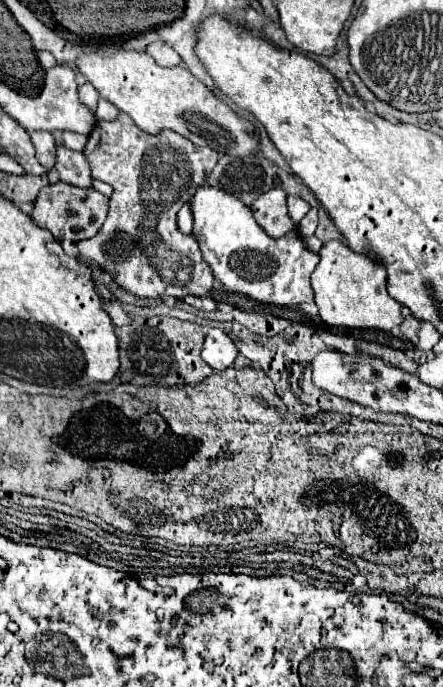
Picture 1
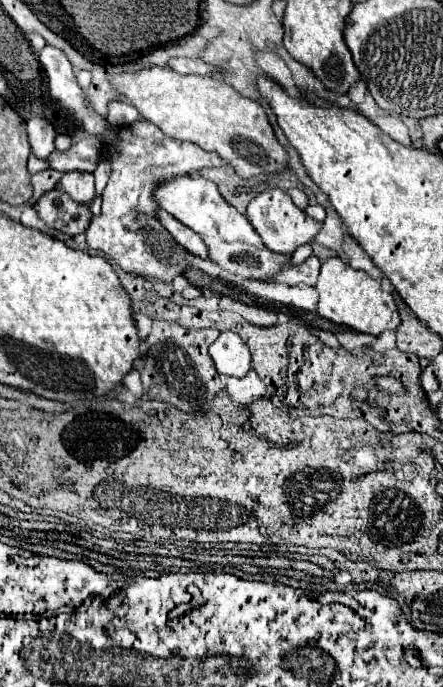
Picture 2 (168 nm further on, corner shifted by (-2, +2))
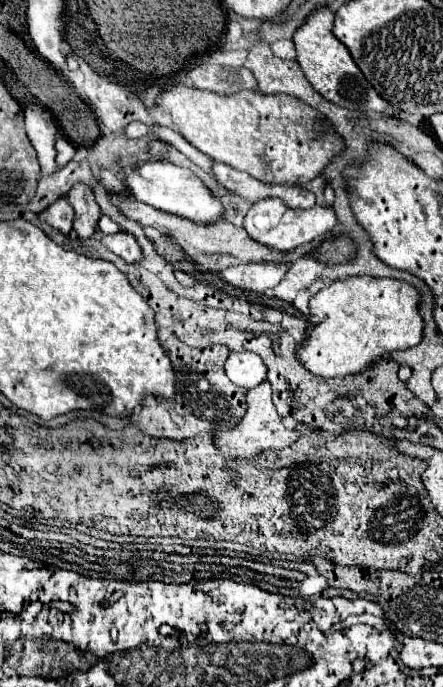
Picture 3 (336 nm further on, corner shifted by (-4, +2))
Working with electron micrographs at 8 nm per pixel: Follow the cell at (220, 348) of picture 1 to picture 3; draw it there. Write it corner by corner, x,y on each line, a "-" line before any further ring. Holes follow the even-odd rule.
232,352
226,360
228,378
244,390
252,390
262,384
266,380
266,372
266,364
254,352

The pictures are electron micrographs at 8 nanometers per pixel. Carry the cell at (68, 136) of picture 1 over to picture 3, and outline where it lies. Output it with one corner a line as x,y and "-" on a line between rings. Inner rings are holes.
58,136
56,138
56,164
58,164
58,168
60,166
64,166
64,164
68,164
72,158
74,158
74,146
64,138
64,136

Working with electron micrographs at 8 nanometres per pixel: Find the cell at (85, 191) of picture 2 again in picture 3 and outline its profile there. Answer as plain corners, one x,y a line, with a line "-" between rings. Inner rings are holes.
76,184
70,190
68,200
74,206
74,230
76,230
78,238
80,240
92,238
94,232
98,230
98,220
102,216
100,206
96,204
92,190
88,186

